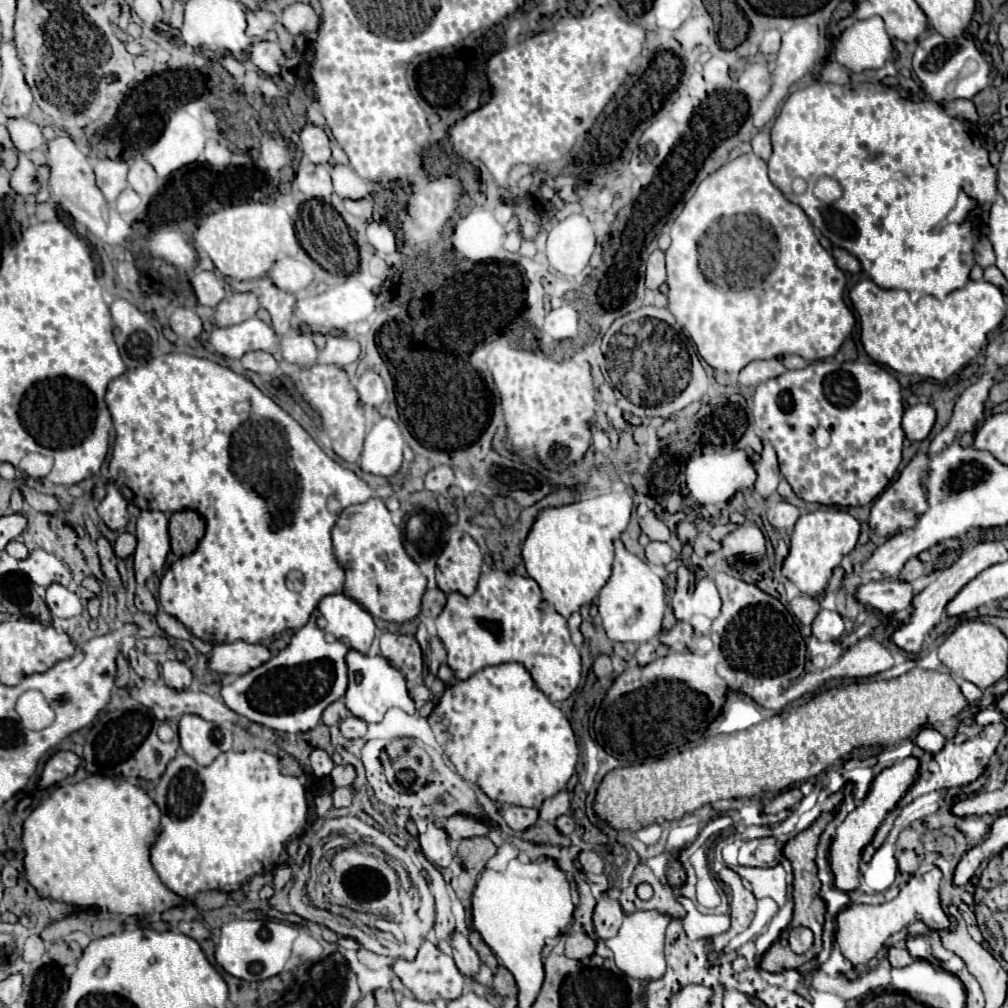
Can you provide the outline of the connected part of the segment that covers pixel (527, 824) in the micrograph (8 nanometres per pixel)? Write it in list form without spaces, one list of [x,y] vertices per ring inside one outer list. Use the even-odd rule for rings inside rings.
[[[496,805],[496,813],[504,819],[506,827],[512,831],[526,831],[538,821],[538,809],[526,809],[526,807],[514,807],[514,805]]]

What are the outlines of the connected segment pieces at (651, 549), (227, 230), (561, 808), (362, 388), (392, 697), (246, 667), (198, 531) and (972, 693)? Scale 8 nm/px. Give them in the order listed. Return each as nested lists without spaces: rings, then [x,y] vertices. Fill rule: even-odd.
[[[650,541],[646,547],[646,559],[652,565],[668,565],[672,561],[672,547],[670,543],[662,543],[662,541]]]
[[[268,203],[230,205],[208,215],[196,229],[194,243],[210,255],[222,275],[238,281],[266,275],[280,257],[292,257],[300,247],[292,217],[282,207]]]
[[[564,789],[564,791],[556,793],[554,797],[550,797],[548,801],[544,801],[544,805],[540,807],[540,819],[554,821],[568,811],[570,811],[570,793]]]
[[[366,371],[358,381],[360,401],[368,407],[378,407],[386,399],[386,387],[382,377],[376,371]]]
[[[350,651],[346,655],[346,665],[350,671],[350,683],[348,683],[348,691],[346,691],[346,707],[350,709],[352,715],[356,715],[358,719],[362,719],[366,723],[380,723],[384,719],[386,711],[392,707],[402,709],[408,715],[416,713],[414,699],[406,687],[406,677],[386,657],[382,657],[382,655],[372,657],[372,655],[364,655],[360,651]],[[356,671],[362,673],[362,683],[354,683]]]
[[[244,641],[216,645],[210,657],[210,669],[216,673],[236,673],[244,675],[272,657],[270,649],[264,645],[248,645]]]
[[[184,509],[184,511],[172,513],[170,527],[168,527],[172,553],[178,557],[192,553],[196,549],[198,541],[204,537],[204,527],[206,527],[204,517],[194,509]]]
[[[956,677],[956,683],[960,685],[960,689],[962,689],[962,693],[968,701],[980,701],[982,699],[982,689],[976,687],[974,683],[970,683],[966,679],[960,679],[960,677]]]

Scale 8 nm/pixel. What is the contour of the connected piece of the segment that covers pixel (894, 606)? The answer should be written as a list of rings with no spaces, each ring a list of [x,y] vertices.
[[[898,577],[884,579],[884,581],[872,581],[868,585],[862,585],[856,593],[858,601],[864,605],[870,605],[870,609],[888,615],[906,609],[912,605],[916,591],[912,583],[902,581]]]

